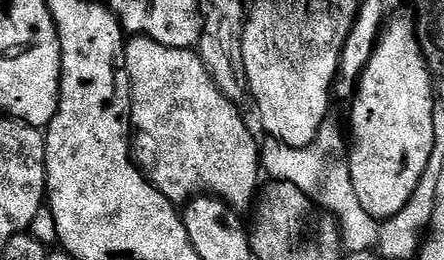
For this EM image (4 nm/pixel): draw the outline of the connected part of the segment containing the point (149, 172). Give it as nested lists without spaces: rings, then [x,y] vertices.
[[[133,35],[125,46],[125,70],[133,92],[131,125],[135,132],[131,137],[131,156],[149,182],[174,203],[188,202],[194,195],[212,195],[220,197],[232,209],[248,210],[259,196],[257,180],[263,177],[259,141],[257,145],[248,123],[237,110],[240,108],[219,91],[200,52],[163,47],[155,39]]]

